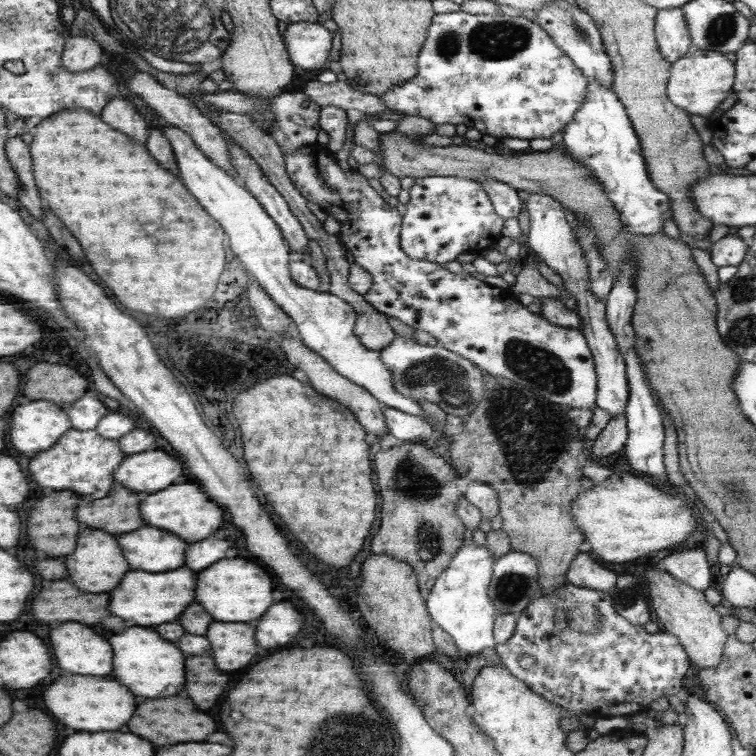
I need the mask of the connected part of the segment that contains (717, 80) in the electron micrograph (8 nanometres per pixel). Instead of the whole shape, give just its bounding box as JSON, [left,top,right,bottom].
[667,48,734,119]

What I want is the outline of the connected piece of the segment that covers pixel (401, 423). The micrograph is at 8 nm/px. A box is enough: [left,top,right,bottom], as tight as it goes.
[383,407,438,444]

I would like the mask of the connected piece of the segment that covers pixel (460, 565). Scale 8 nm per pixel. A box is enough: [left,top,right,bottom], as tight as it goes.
[427,539,497,656]

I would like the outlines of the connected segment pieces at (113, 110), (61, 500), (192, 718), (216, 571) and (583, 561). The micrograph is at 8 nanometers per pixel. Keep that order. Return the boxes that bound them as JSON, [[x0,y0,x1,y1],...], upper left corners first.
[[100,94,150,144],[28,490,80,558],[128,698,216,746],[196,557,274,622],[567,553,616,592]]

